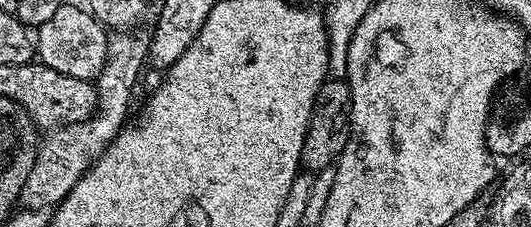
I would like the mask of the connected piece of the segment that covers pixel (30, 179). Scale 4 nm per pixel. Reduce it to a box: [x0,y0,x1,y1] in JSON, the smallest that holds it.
[19,30,149,210]

